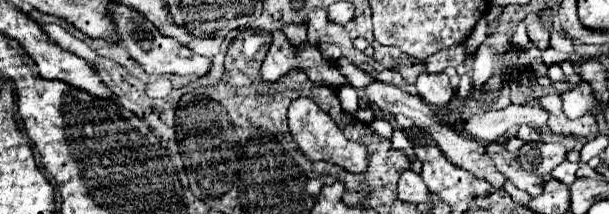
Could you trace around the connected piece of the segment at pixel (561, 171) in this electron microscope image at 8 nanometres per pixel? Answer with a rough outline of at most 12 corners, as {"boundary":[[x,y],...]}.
{"boundary":[[562,161],[550,175],[570,187],[576,163]]}

